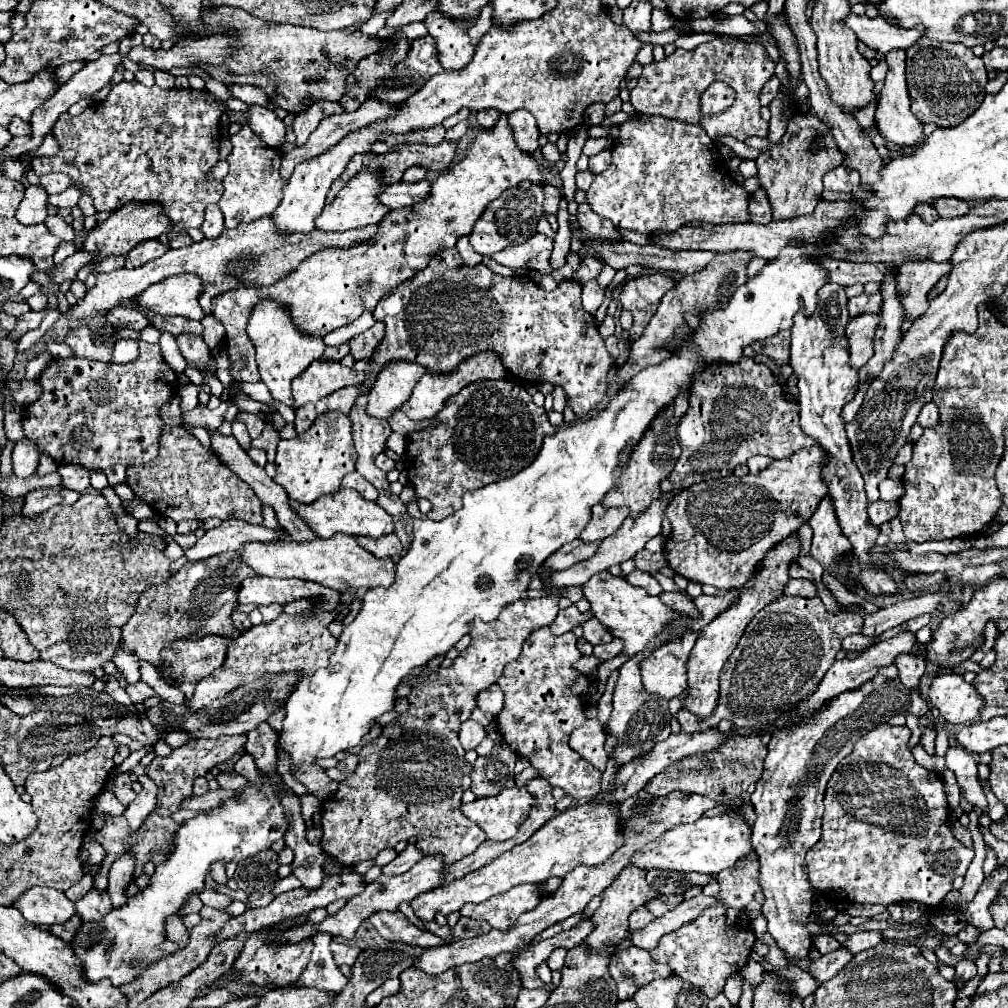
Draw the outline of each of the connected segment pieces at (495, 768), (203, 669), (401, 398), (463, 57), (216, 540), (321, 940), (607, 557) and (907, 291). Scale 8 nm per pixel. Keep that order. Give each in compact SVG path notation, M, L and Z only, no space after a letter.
M497 741L491 755L477 757L471 771L471 791L477 797L495 795L505 787L515 785L515 767L517 755L507 747L507 743Z
M207 635L199 641L175 641L161 651L161 671L167 671L177 679L177 687L185 693L185 701L191 699L199 679L223 665L229 641L231 639L219 635Z
M391 363L379 373L375 387L369 391L367 415L377 419L387 419L393 411L411 397L415 383L423 377L423 367L415 363Z
M435 11L425 19L425 25L431 35L437 39L439 47L439 63L447 71L459 71L469 65L475 45L471 43L469 35L465 35L457 23L445 17L441 11Z
M223 521L217 529L205 531L203 537L197 539L197 543L185 551L187 561L201 561L207 559L219 551L227 549L239 549L243 543L251 541L275 541L279 539L281 533L267 529L263 525L249 525L249 523L239 523L239 521Z
M317 933L313 937L315 947L313 947L311 961L305 967L303 975L299 977L299 979L303 979L303 987L315 987L315 989L325 989L325 991L343 991L343 987L347 985L347 977L343 977L343 973L335 965L331 953L327 953L329 943L331 943L329 933Z
M663 493L661 499L657 499L655 503L651 503L651 507L647 511L643 511L643 515L635 515L635 519L625 519L625 523L619 527L619 531L615 531L615 535L607 537L595 551L593 557L589 557L587 561L581 561L577 565L573 565L571 569L565 569L565 571L559 571L559 573L553 573L549 577L549 587L573 587L573 585L585 585L595 573L601 573L601 571L607 571L611 565L621 565L623 561L627 559L633 559L637 551L643 549L643 545L653 539L655 535L661 533L661 521L665 517L665 509L671 501L673 493Z
M951 261L947 263L903 263L897 277L897 295L905 309L905 321L921 317L929 307L929 291L935 283L951 271Z

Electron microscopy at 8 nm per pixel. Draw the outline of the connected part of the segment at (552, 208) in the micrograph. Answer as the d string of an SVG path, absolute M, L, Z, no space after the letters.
M545 183L545 185L543 185L543 193L545 193L545 213L547 213L547 215L557 215L557 205L559 205L559 201L561 201L559 191L557 191L553 185Z

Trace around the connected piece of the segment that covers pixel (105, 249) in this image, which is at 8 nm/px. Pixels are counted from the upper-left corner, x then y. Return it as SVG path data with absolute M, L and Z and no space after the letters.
M127 203L125 207L119 207L107 221L91 229L81 249L85 249L91 255L103 255L103 257L127 255L137 243L143 243L147 239L157 239L159 235L169 233L171 227L173 227L171 219L163 215L163 207L159 207L159 203Z

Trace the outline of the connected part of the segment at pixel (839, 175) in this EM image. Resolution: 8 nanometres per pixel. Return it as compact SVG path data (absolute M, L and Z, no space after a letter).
M843 165L831 169L823 175L823 185L825 185L825 189L831 189L831 191L849 193L849 187L855 183L859 183L859 173L855 169L843 167Z

